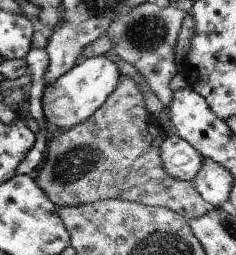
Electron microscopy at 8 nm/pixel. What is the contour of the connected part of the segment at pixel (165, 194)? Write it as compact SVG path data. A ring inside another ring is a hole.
M119 76L115 90L105 102L81 124L65 132L54 134L47 141L45 158L35 170L35 184L55 206L79 206L105 198L119 198L152 207L163 207L177 212L188 221L207 212L207 203L199 196L190 181L171 178L163 172L159 148L163 136L157 122L146 112L139 85L126 76Z

